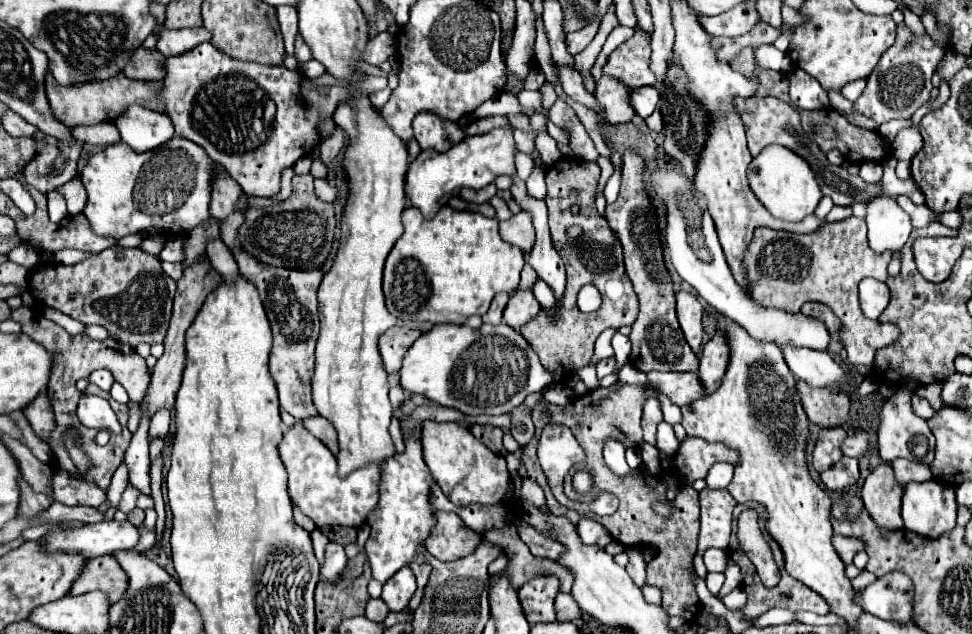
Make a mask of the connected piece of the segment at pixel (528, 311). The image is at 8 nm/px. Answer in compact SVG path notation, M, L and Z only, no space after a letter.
M516 289L510 299L508 305L504 309L504 321L514 327L520 329L522 325L526 325L530 319L534 319L540 311L540 303L536 301L536 297L532 295L532 289Z

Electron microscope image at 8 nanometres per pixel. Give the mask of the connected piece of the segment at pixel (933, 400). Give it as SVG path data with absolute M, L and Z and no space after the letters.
M930 383L930 385L920 385L914 393L922 399L926 399L936 411L942 407L942 401L940 401L940 383Z

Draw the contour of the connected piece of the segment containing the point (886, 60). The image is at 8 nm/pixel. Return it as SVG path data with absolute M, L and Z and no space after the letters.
M900 23L896 29L896 43L880 57L878 65L868 77L866 89L856 99L856 111L874 119L878 125L892 119L910 119L912 113L930 99L930 79L944 53L946 47L932 39L928 33L914 35L906 23Z

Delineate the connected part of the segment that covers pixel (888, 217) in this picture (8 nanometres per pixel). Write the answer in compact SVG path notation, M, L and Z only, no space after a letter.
M874 197L866 203L868 215L868 243L876 253L886 249L896 251L902 249L912 233L910 217L898 207L892 197Z

